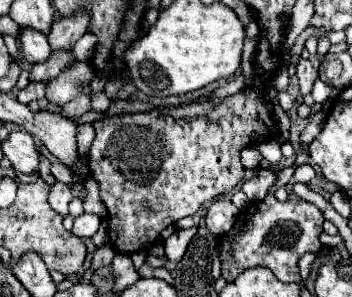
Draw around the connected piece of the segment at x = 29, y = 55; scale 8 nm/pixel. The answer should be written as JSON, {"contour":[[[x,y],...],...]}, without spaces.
{"contour":[[[20,29],[18,43],[20,43],[20,53],[28,63],[46,61],[50,55],[50,45],[46,35],[36,29]]]}

